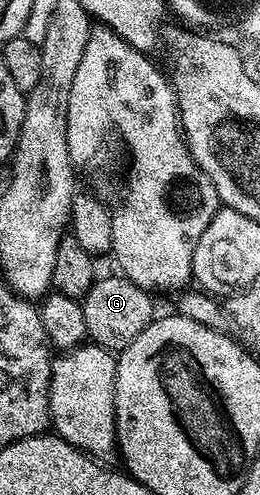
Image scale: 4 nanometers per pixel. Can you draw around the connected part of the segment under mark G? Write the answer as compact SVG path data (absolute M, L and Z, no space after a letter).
M113 272L107 278L95 277L92 288L80 299L84 312L84 328L87 339L93 345L102 346L111 352L120 352L148 328L148 324L154 321L156 311L151 291L137 286L132 280L128 280L121 273Z

